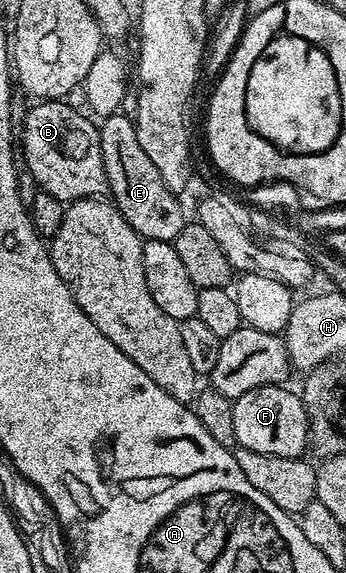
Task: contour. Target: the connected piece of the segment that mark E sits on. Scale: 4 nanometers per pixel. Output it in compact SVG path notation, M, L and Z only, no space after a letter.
M116 113L104 118L98 128L107 190L115 207L125 217L125 221L129 221L140 239L174 243L185 222L183 207L179 204L180 196L171 191L165 181L161 181L161 173L157 173L145 149L141 149L134 118Z

